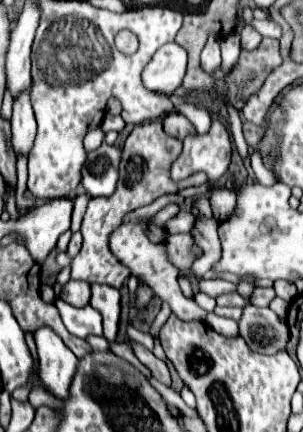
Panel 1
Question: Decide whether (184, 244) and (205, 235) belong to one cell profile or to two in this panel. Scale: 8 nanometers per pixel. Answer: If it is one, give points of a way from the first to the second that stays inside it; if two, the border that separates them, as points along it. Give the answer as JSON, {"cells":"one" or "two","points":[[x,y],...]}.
{"cells":"two","points":[[192,234],[193,238],[196,239],[196,243],[199,245],[199,249]]}

